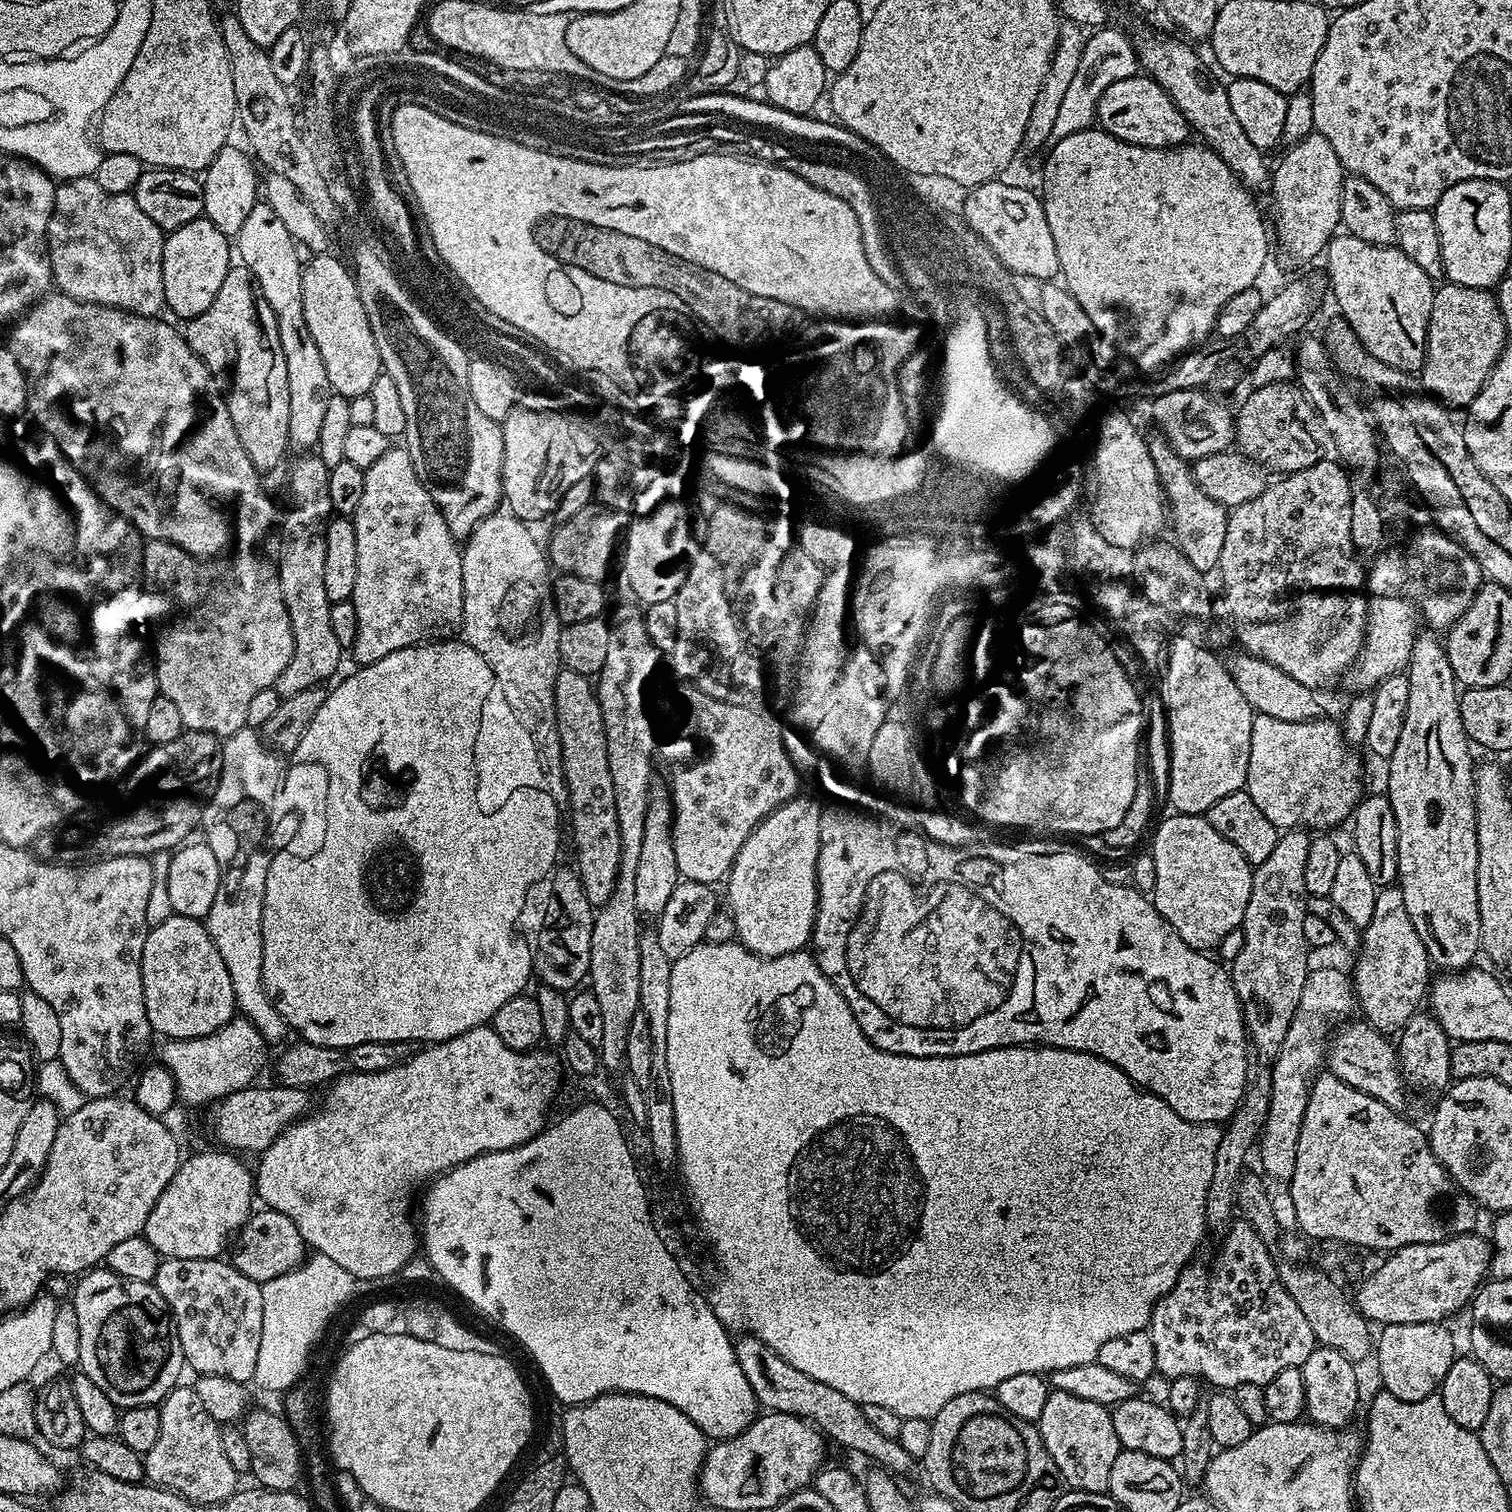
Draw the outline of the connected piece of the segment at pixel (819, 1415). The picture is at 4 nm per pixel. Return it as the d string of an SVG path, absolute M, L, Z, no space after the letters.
M740 1334L735 1337L734 1343L738 1366L742 1366L742 1374L746 1374L750 1390L754 1390L757 1401L767 1411L799 1416L807 1420L809 1424L819 1428L829 1441L834 1440L868 1460L877 1460L880 1463L877 1465L887 1466L897 1477L908 1476L915 1468L917 1471L918 1462L913 1456L906 1454L906 1450L902 1450L899 1440L886 1438L886 1434L874 1430L874 1425L867 1420L863 1407L846 1398L846 1394L838 1394L838 1390L830 1390L826 1382L818 1382L802 1374L802 1370L794 1370L790 1362L786 1362L774 1350L766 1348L756 1336Z

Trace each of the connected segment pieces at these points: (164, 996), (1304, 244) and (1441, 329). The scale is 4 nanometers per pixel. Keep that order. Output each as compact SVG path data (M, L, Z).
M170 915L160 925L149 929L142 950L143 1000L146 1002L146 1018L150 1018L153 1033L170 1040L202 1038L222 1030L237 1011L232 975L214 945L205 923L189 916Z
M1313 130L1306 138L1295 141L1289 148L1291 149L1283 156L1278 166L1275 165L1270 181L1270 192L1273 192L1274 194L1274 208L1276 210L1276 232L1274 228L1274 234L1275 237L1276 234L1278 236L1278 244L1282 250L1283 256L1290 262L1302 264L1314 259L1318 255L1321 257L1323 252L1327 249L1329 241L1337 233L1337 230L1341 225L1341 194L1346 173L1344 167L1341 166L1341 162L1338 160L1338 154L1335 153L1330 142L1327 142L1326 138L1322 138L1322 134L1318 134L1315 130Z
M1441 283L1436 288L1434 306L1430 310L1424 366L1418 373L1418 379L1424 383L1423 391L1445 406L1460 408L1459 410L1467 409L1490 378L1509 336L1510 329L1504 324L1502 310L1489 289Z

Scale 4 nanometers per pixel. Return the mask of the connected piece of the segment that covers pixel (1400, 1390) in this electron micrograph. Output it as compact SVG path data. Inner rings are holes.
M1402 1322L1386 1324L1379 1329L1374 1344L1374 1361L1380 1371L1383 1391L1394 1394L1402 1402L1422 1402L1422 1398L1437 1395L1446 1370L1458 1358L1456 1340L1444 1322Z

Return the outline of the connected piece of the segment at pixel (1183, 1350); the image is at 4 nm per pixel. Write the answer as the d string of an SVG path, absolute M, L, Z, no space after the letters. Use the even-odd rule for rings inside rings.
M1233 1223L1223 1240L1212 1269L1207 1272L1199 1262L1189 1264L1184 1275L1152 1311L1150 1331L1156 1372L1168 1380L1194 1376L1205 1385L1213 1384L1211 1387L1216 1390L1235 1390L1243 1384L1263 1386L1282 1374L1282 1370L1304 1365L1318 1346L1314 1330L1310 1330L1310 1322L1306 1322L1294 1298L1286 1294L1286 1286L1282 1286L1276 1269L1277 1261L1272 1260L1273 1249L1258 1238L1250 1225Z

